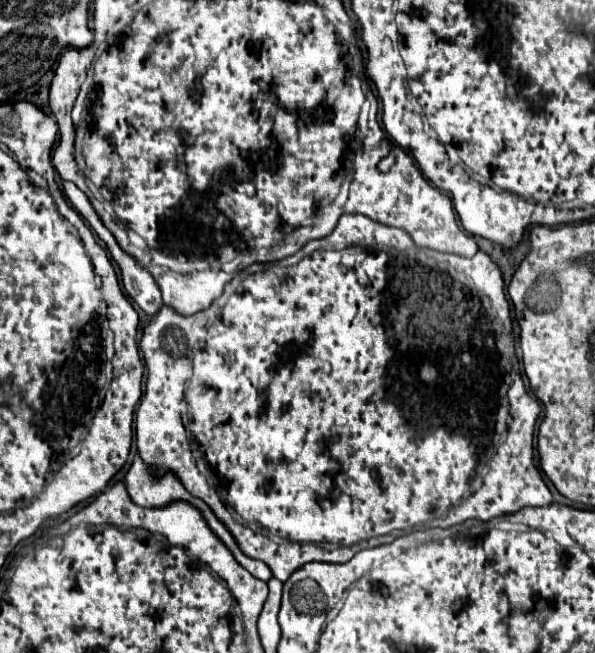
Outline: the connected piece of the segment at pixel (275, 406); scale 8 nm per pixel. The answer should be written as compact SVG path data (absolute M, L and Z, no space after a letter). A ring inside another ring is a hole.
M343 215L331 235L307 243L297 255L287 257L283 261L253 265L251 269L239 273L239 277L241 277L241 285L233 293L227 287L225 295L221 297L223 311L221 311L221 303L213 303L207 311L201 311L191 317L183 317L183 315L175 315L169 307L163 307L159 311L159 315L153 317L151 323L145 327L143 337L139 341L139 349L143 351L149 373L147 373L145 397L139 403L137 419L135 419L137 449L139 449L141 457L145 459L145 463L151 465L157 473L173 471L175 475L179 475L183 485L193 495L201 497L215 511L215 515L227 525L227 529L233 533L233 537L237 539L243 553L267 563L271 573L279 581L287 581L291 571L295 571L297 567L301 567L303 563L309 563L309 561L343 563L343 561L351 559L351 555L357 553L357 543L361 539L365 539L365 541L361 541L363 549L389 543L401 535L399 531L393 531L393 529L407 529L407 527L421 525L421 523L451 527L451 525L463 523L467 519L489 521L489 519L505 515L505 513L515 513L521 507L541 507L541 505L547 505L553 501L551 491L547 489L537 465L533 463L533 429L535 429L535 421L541 413L541 407L525 391L525 385L519 375L515 345L513 345L515 339L511 335L509 301L503 291L501 271L483 251L479 251L471 259L461 259L461 257L437 253L433 249L419 249L413 245L413 241L409 239L409 235L403 229L395 229L395 227L387 227L387 225L369 221L363 215ZM513 363L515 363L516 375L514 379ZM509 405L511 405L513 421L507 429L509 413L507 413L507 419L503 419L503 413L507 411ZM505 433L507 433L507 441L505 441L505 445L499 447L499 443L503 443L499 439L505 439ZM197 444L203 447L203 453L205 453L209 465L223 477L225 483L219 483L221 489L209 487L205 477L199 473L195 457L191 453L192 449L198 447ZM229 511L235 511L239 521L243 521L243 523L239 523ZM315 543L333 543L339 547L323 549Z

